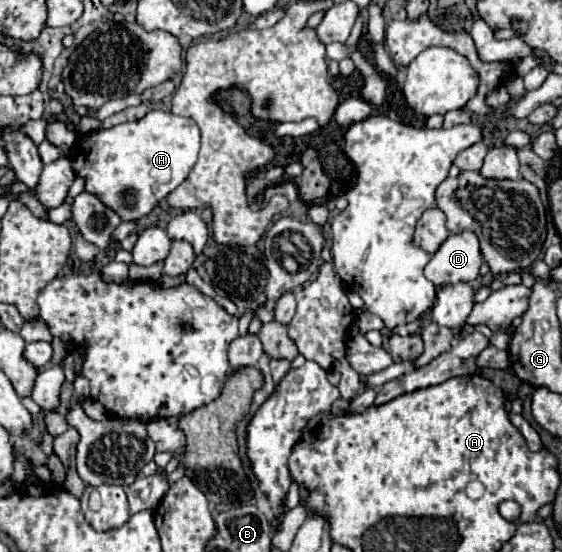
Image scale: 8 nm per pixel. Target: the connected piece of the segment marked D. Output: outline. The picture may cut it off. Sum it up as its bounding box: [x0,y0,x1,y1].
[424,232,484,286]

